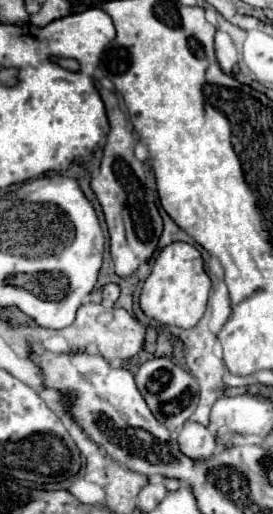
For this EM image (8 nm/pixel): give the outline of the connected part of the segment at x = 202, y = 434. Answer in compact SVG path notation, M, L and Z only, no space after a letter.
M186 422L178 434L178 446L182 448L184 456L190 456L190 460L208 460L216 454L216 440L214 434L196 422Z

